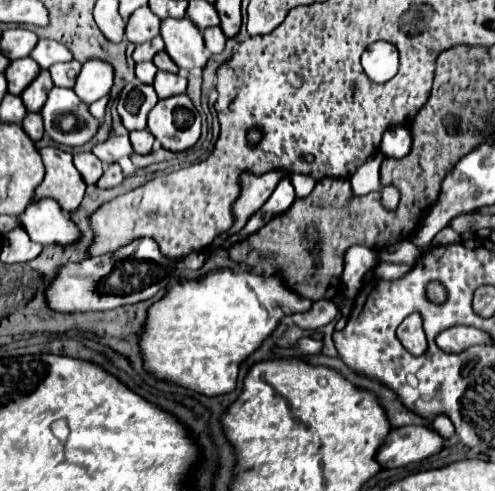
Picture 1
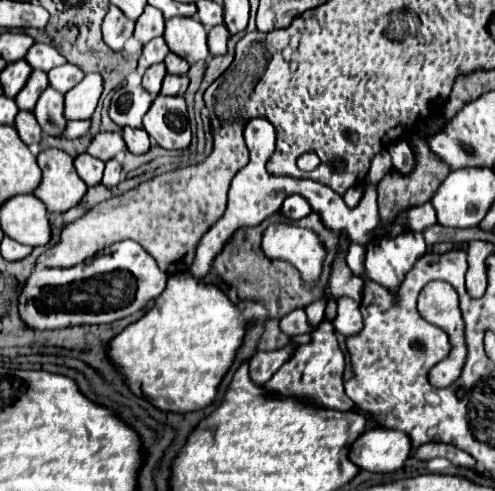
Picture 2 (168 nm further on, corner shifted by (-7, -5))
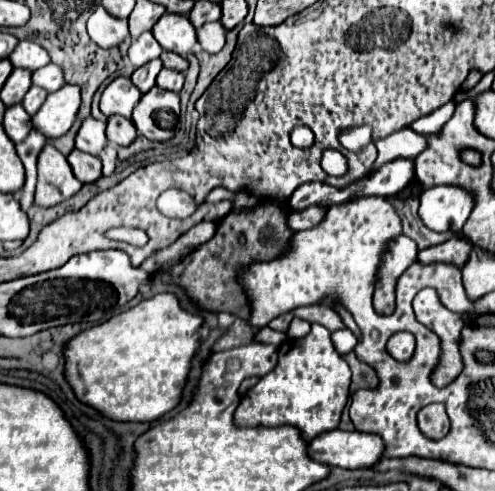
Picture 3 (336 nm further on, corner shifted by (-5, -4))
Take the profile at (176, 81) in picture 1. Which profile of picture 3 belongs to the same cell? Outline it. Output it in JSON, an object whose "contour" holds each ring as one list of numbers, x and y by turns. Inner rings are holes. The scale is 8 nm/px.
{"contour":[[162,68,162,72,158,74,156,84,164,90,172,90,172,92,180,92,184,86,184,72,174,72,174,70,166,70]]}

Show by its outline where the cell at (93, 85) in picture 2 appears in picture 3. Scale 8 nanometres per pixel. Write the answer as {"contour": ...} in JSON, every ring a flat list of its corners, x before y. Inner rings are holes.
{"contour":[[66,84,60,90,48,94,44,106,32,116,32,126,48,140,60,138,70,130,78,108,80,108,80,88]]}

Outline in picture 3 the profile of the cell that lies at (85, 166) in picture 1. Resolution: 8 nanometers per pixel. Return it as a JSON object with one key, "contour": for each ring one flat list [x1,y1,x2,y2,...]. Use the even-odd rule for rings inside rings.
{"contour":[[72,150,68,154,68,162,72,166,74,176,84,184,90,184,102,176,102,164,98,156,90,156,82,150]]}

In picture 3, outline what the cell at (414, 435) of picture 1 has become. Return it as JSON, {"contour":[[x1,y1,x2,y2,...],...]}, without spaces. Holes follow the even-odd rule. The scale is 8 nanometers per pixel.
{"contour":[[330,430,308,442,308,456,324,466,370,468,382,458,382,440,376,434]]}

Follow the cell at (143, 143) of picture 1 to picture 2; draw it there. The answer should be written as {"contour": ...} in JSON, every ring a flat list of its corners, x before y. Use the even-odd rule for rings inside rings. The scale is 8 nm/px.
{"contour":[[124,129,124,141,134,155,144,155,150,149,150,137,144,129]]}

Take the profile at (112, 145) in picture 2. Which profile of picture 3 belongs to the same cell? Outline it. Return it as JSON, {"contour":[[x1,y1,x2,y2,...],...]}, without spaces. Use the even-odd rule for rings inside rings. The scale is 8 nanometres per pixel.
{"contour":[[86,118,76,134,74,146,82,152,98,156,100,150,106,146,106,124,96,118]]}

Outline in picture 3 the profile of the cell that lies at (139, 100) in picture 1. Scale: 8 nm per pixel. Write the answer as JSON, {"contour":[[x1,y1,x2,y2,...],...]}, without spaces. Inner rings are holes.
{"contour":[[118,76,104,88,100,98,100,110,104,116,120,114,124,118,130,118,132,108,140,100,140,96,142,94,138,92,138,88,134,88,130,78]]}

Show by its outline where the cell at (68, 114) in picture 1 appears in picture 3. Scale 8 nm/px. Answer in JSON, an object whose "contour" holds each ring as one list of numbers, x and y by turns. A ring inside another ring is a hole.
{"contour":[[32,86,32,88,26,92,24,100,22,100,22,106,24,106,24,110,26,110,30,116,34,116,34,114,38,112,38,108,42,106,42,102,46,100,46,96,48,96,48,92,46,92,44,88]]}

